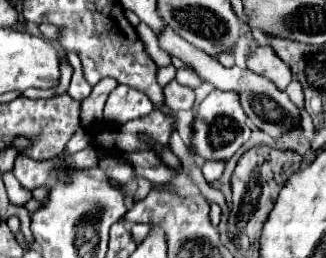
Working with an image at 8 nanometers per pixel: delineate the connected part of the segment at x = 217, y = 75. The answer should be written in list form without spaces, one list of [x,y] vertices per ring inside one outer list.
[[[164,25],[164,29],[160,31],[160,35],[158,35],[158,45],[160,45],[160,49],[168,51],[170,55],[178,57],[180,61],[184,61],[186,65],[190,65],[192,69],[196,69],[196,73],[198,73],[204,81],[212,83],[216,89],[224,89],[224,91],[236,89],[236,91],[240,93],[240,101],[242,101],[242,105],[244,105],[244,111],[246,111],[250,123],[252,123],[256,129],[268,133],[270,137],[278,139],[278,137],[282,137],[284,133],[288,133],[288,131],[292,131],[292,129],[296,129],[296,127],[300,125],[300,117],[302,117],[300,107],[298,107],[296,103],[292,103],[292,99],[288,97],[288,93],[278,91],[278,89],[272,85],[272,81],[268,81],[266,77],[256,75],[256,73],[252,73],[250,69],[240,69],[240,67],[236,67],[236,65],[230,67],[230,69],[222,67],[222,65],[218,63],[218,59],[210,57],[208,53],[204,53],[204,51],[196,49],[194,45],[190,45],[188,41],[184,41],[184,39],[182,39],[174,29],[170,29],[168,25]]]

